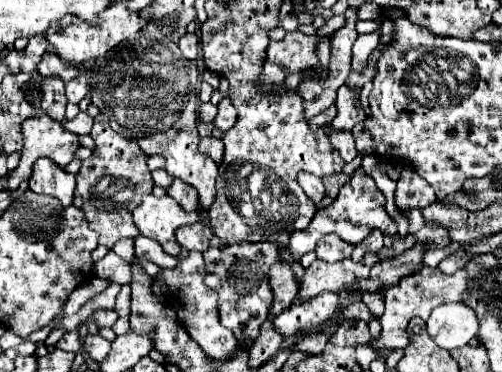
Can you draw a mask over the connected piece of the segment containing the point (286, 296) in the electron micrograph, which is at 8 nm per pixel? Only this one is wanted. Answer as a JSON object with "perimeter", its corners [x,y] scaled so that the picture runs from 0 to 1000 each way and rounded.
{"perimeter":[[[552,702],[552,712],[540,712],[536,761],[540,761],[544,793],[548,793],[540,847],[560,847],[564,831],[572,831],[576,815],[584,809],[584,798],[592,793],[592,755],[588,755],[576,712],[564,702],[560,707]]]}

